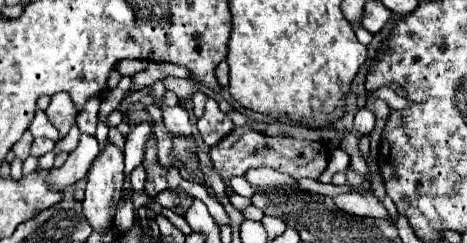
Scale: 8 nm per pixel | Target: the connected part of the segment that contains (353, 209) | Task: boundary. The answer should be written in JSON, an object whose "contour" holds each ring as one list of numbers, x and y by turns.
{"contour":[[372,190,366,192,346,192,346,194,338,194,334,196,334,204,354,216,370,216,370,218,390,218,386,208,382,206,382,202,372,194]]}

